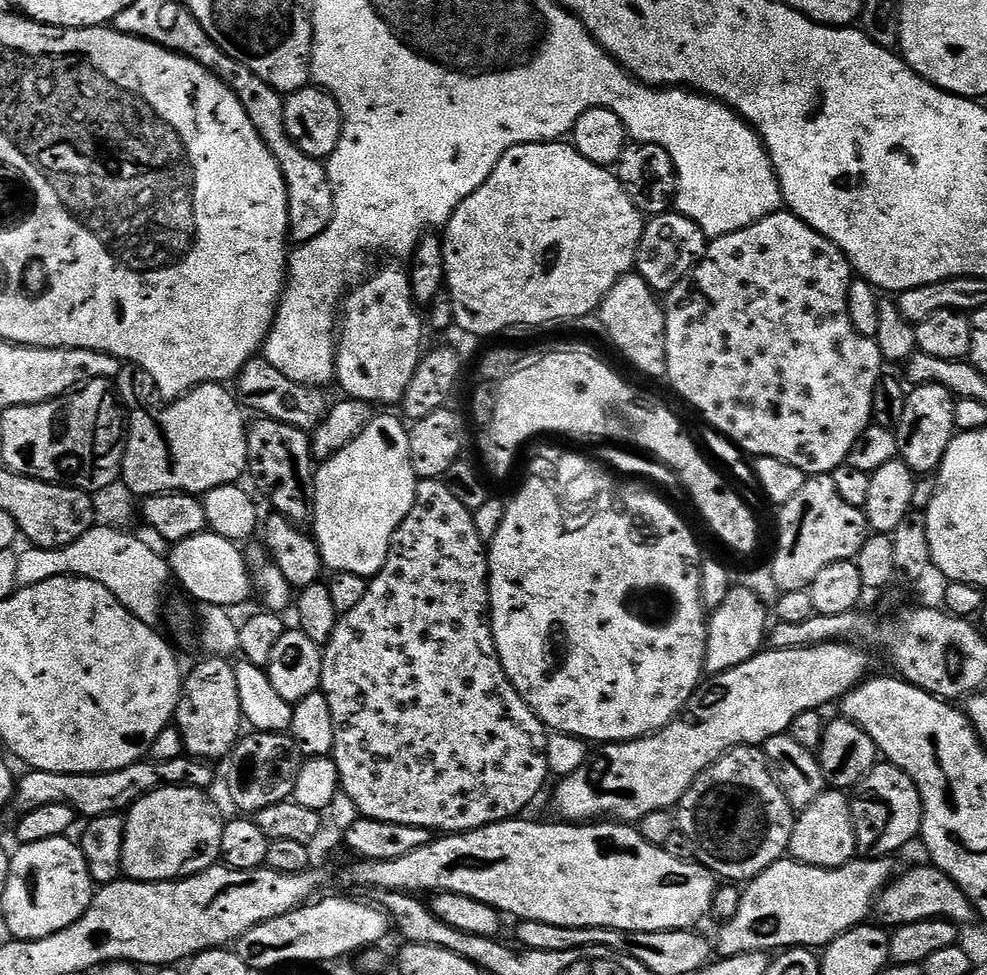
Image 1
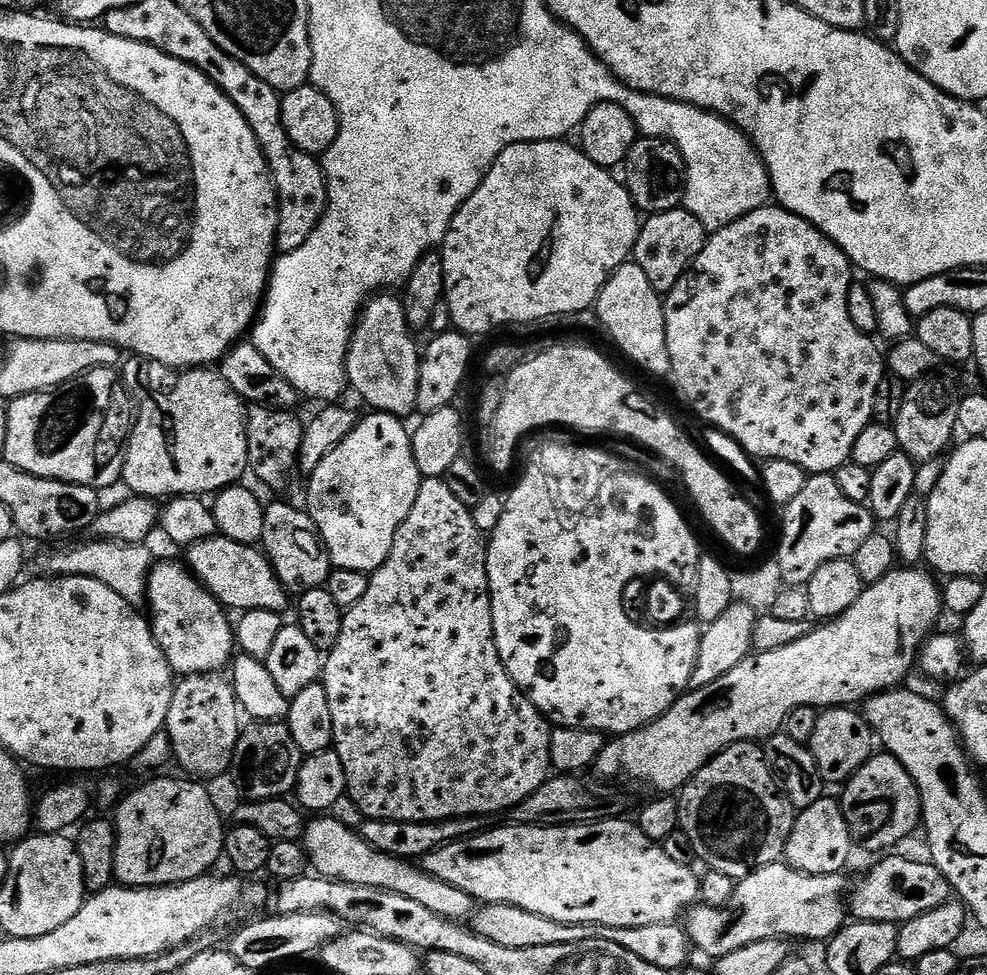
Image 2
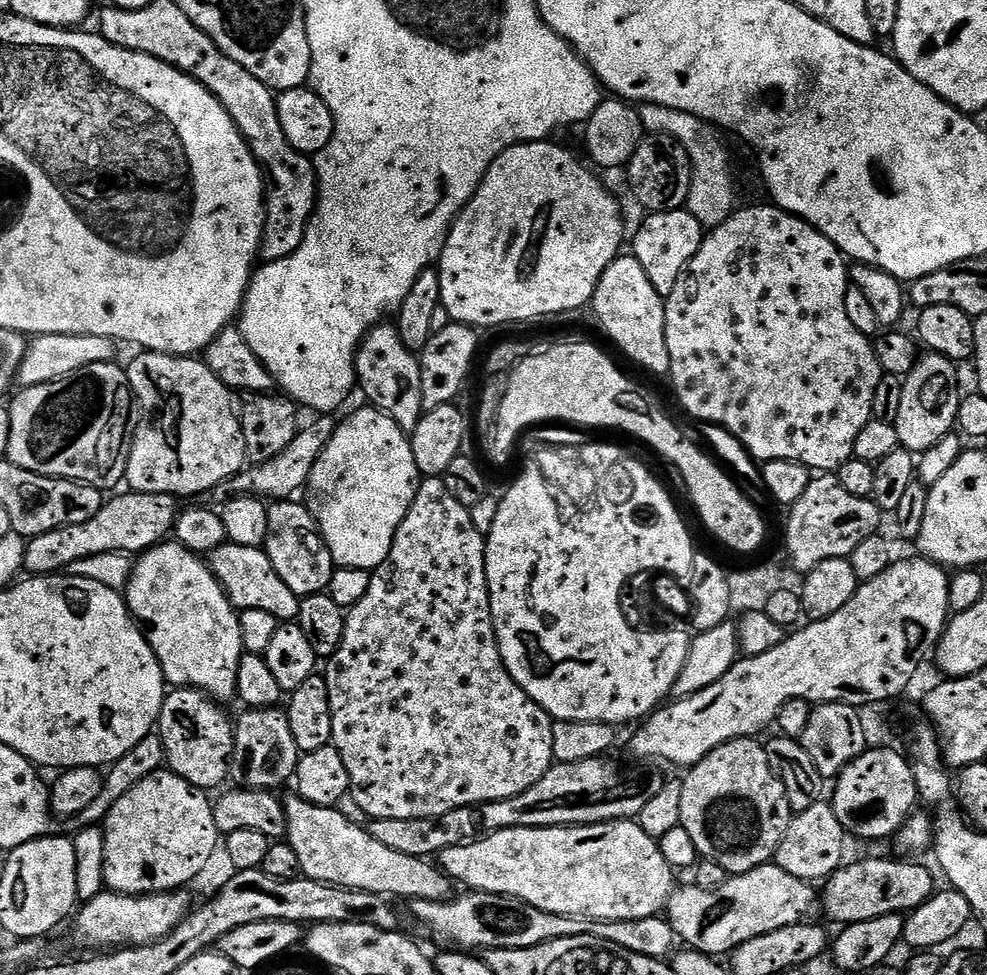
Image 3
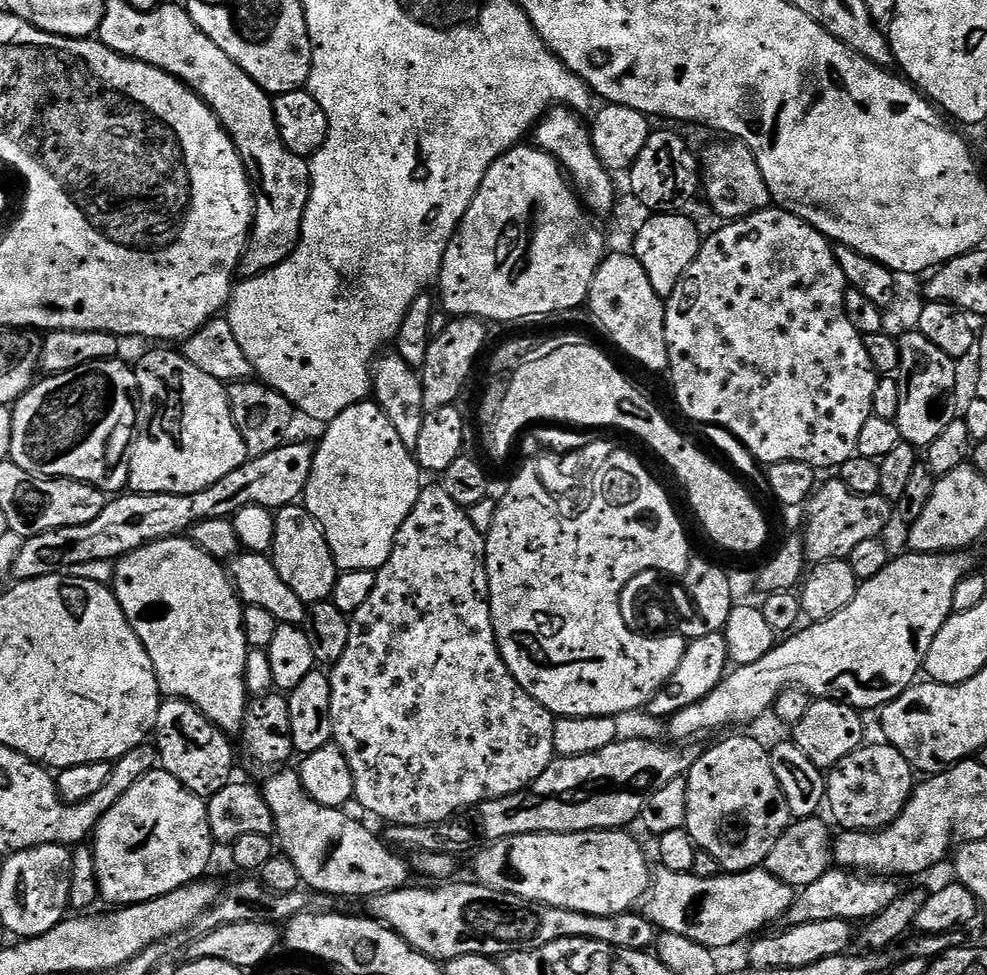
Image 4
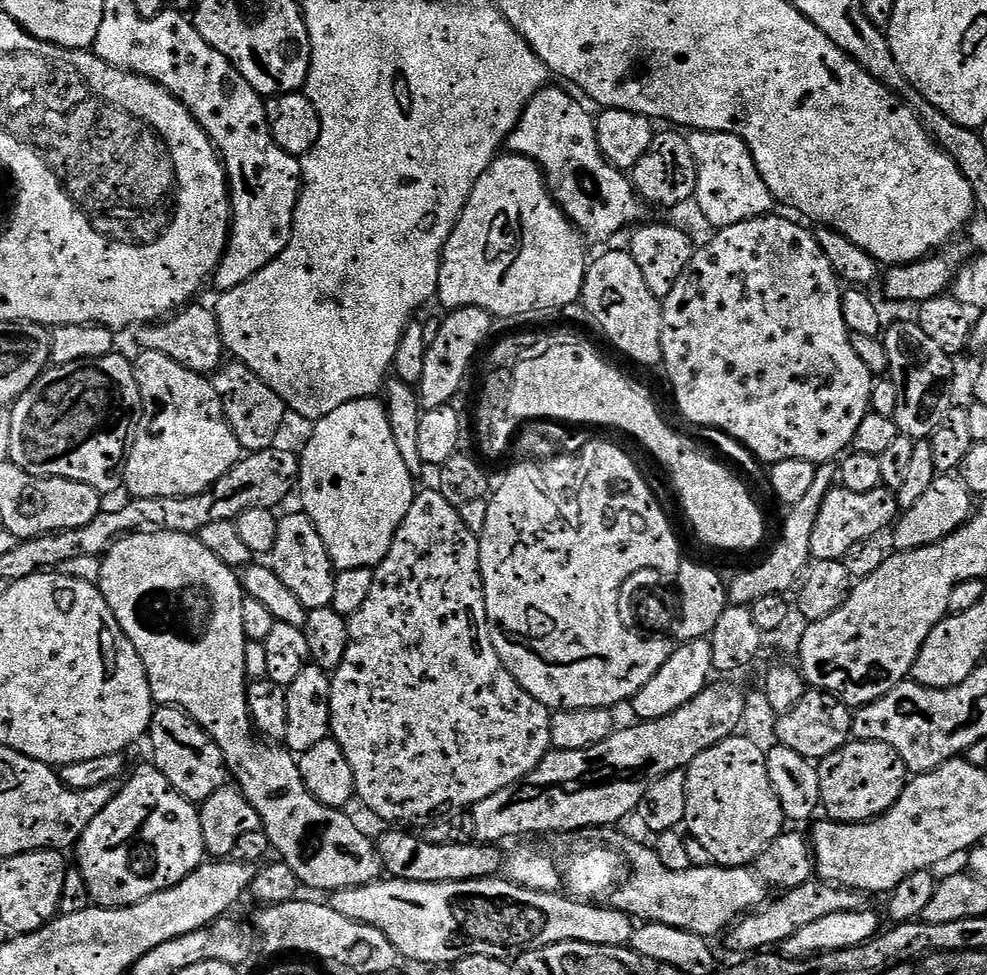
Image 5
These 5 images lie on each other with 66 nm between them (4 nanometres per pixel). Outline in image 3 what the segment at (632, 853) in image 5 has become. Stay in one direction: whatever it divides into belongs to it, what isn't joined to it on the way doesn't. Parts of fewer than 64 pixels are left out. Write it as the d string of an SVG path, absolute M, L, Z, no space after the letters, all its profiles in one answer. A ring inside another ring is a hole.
M775 862L758 866L753 872L743 872L741 876L732 876L726 883L711 892L695 886L689 888L677 887L666 905L666 919L676 939L681 945L687 946L693 952L705 952L713 958L727 957L742 942L750 942L750 938L758 938L762 934L770 934L770 930L782 930L782 926L799 924L817 903L818 892L809 881L799 880L786 870L779 868Z

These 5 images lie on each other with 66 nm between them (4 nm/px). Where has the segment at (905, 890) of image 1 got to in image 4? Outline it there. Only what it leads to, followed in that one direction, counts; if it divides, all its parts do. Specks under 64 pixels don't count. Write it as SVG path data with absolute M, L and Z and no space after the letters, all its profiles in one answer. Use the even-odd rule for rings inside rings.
M833 866L826 874L822 874L822 878L810 882L810 886L799 889L793 895L786 917L787 923L791 926L802 926L806 922L830 922L830 918L867 922L882 914L886 906L900 899L902 889L896 883L895 879L879 874L865 874Z

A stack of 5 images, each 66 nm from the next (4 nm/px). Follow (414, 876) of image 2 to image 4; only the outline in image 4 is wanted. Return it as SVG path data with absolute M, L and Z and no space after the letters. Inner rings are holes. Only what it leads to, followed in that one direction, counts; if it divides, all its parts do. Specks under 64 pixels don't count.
M280 770L269 778L265 784L262 784L262 793L266 800L266 806L270 806L270 814L274 814L274 822L276 823L276 830L274 833L275 839L278 841L282 847L283 855L290 858L290 862L294 862L294 866L298 866L298 874L300 875L301 881L305 885L308 884L316 892L325 892L328 896L364 896L363 898L371 898L373 896L381 896L383 892L393 892L399 888L405 887L409 883L408 876L410 877L410 864L407 859L399 860L397 853L393 851L391 847L379 835L376 836L367 828L364 824L359 824L352 816L347 816L347 811L341 810L339 808L327 808L322 806L318 802L314 802L314 798L310 798L310 794L306 794L306 790L302 786L300 781L299 771L292 770L292 772L284 772L288 770Z

